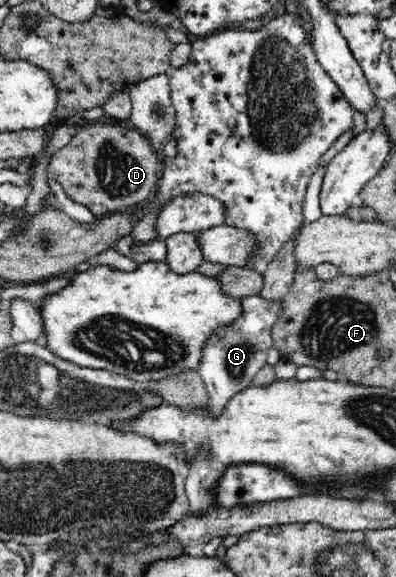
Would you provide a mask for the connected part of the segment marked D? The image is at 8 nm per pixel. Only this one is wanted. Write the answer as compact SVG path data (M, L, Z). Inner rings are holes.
M88 123L51 157L46 170L67 195L85 205L95 216L141 207L157 188L157 163L147 139L127 123L105 125Z

